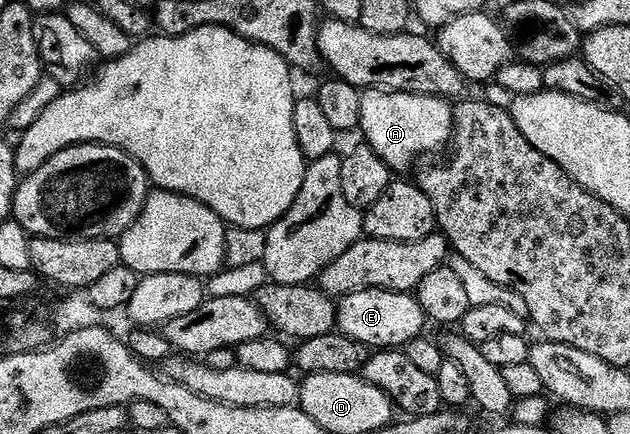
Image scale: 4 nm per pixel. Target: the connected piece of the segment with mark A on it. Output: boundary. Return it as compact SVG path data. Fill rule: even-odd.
M389 89L362 91L362 125L360 135L389 165L391 172L406 171L415 166L417 155L438 151L449 144L454 134L454 107L440 97L417 95Z

